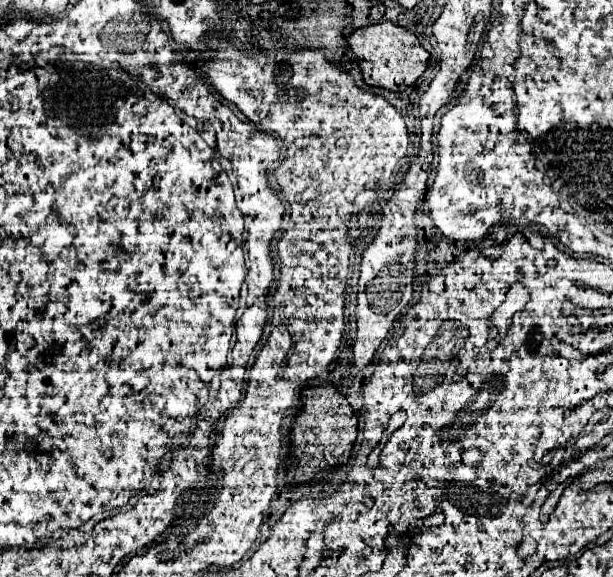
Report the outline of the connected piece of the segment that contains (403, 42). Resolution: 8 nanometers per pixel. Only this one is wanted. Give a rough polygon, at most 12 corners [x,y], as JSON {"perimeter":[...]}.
{"perimeter":[[393,21],[355,29],[349,45],[363,81],[403,91],[429,57]]}

